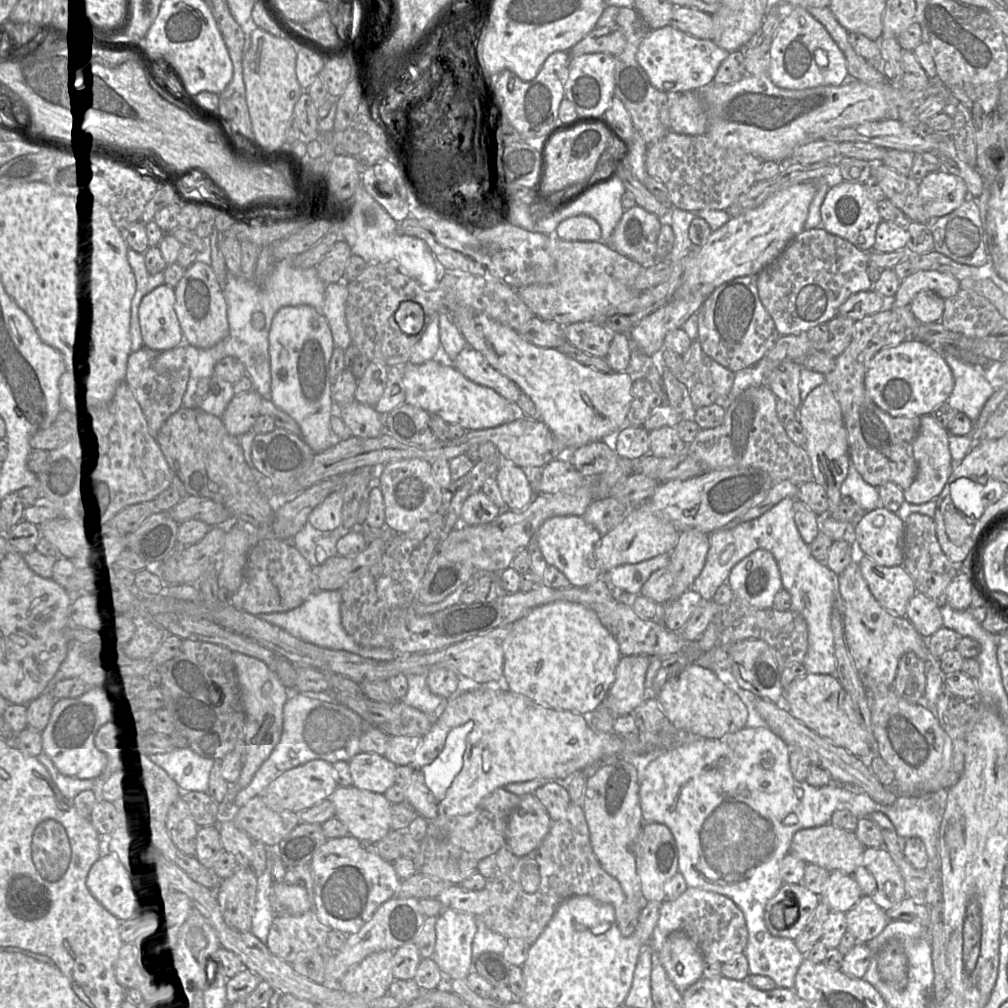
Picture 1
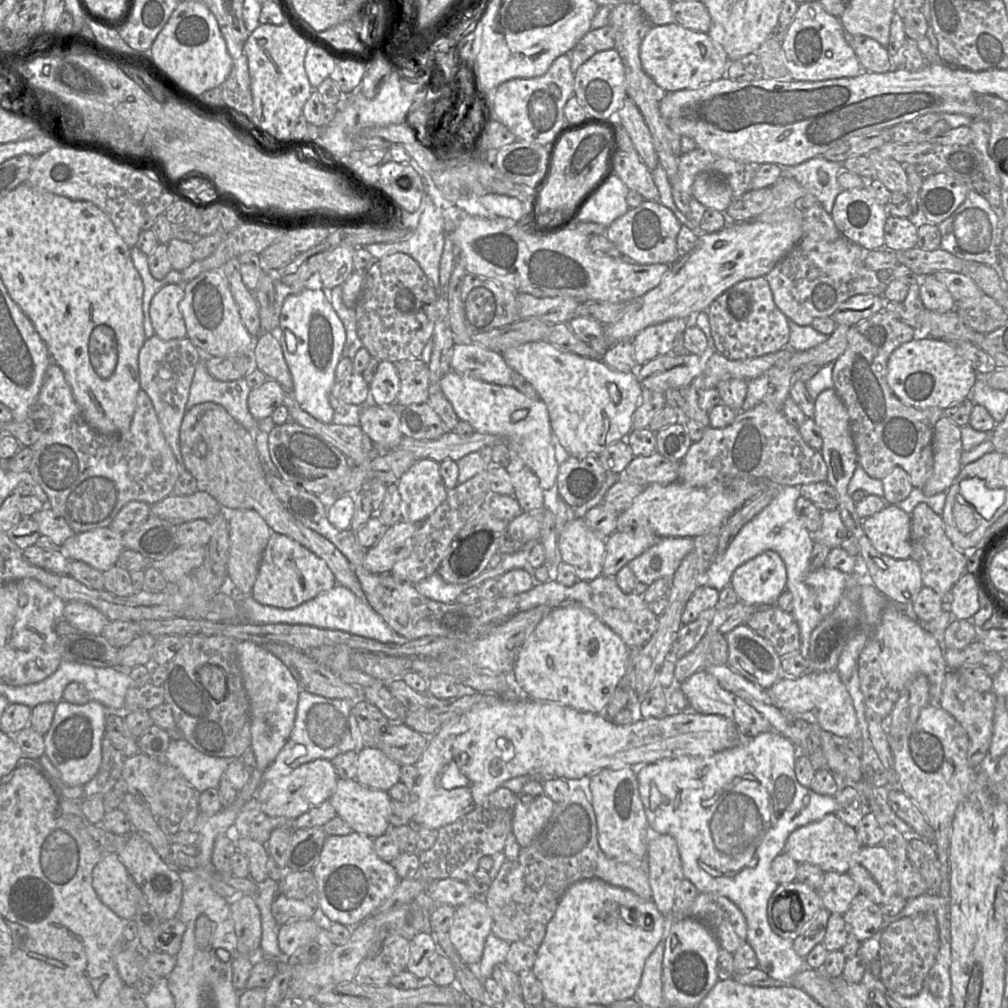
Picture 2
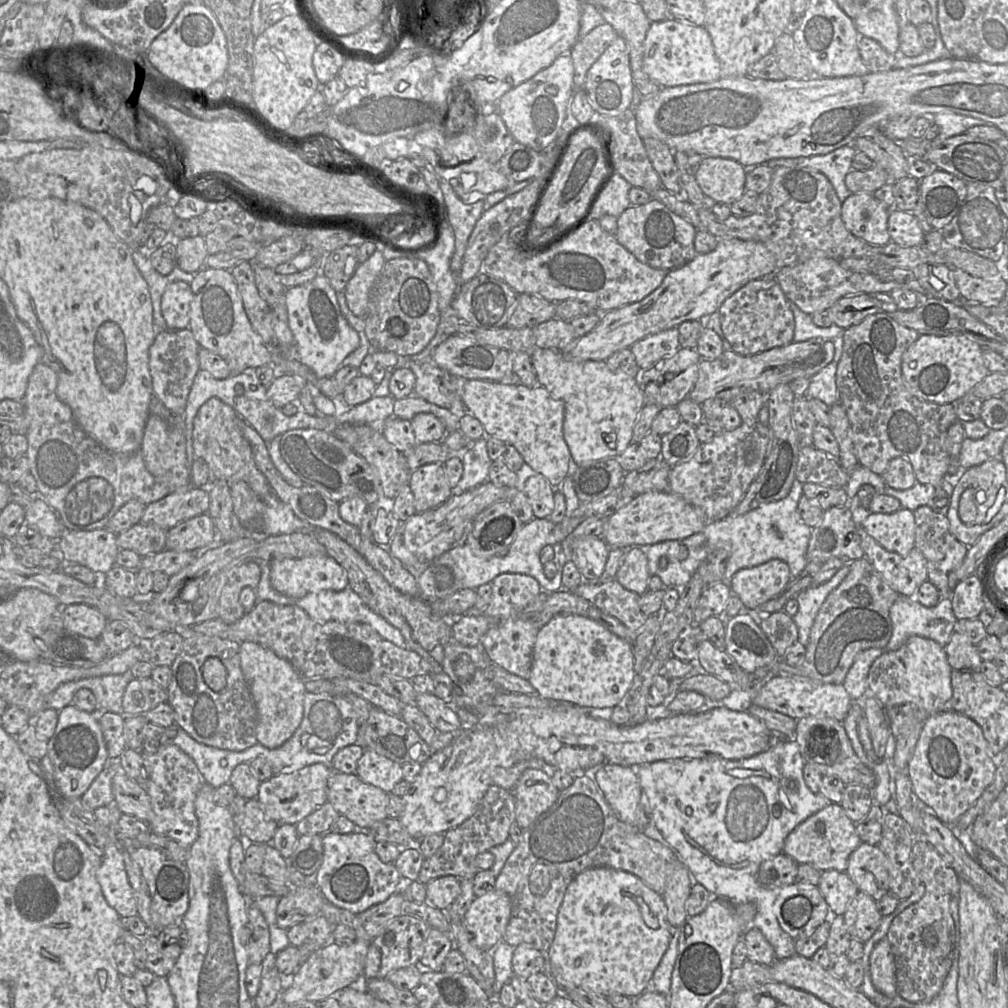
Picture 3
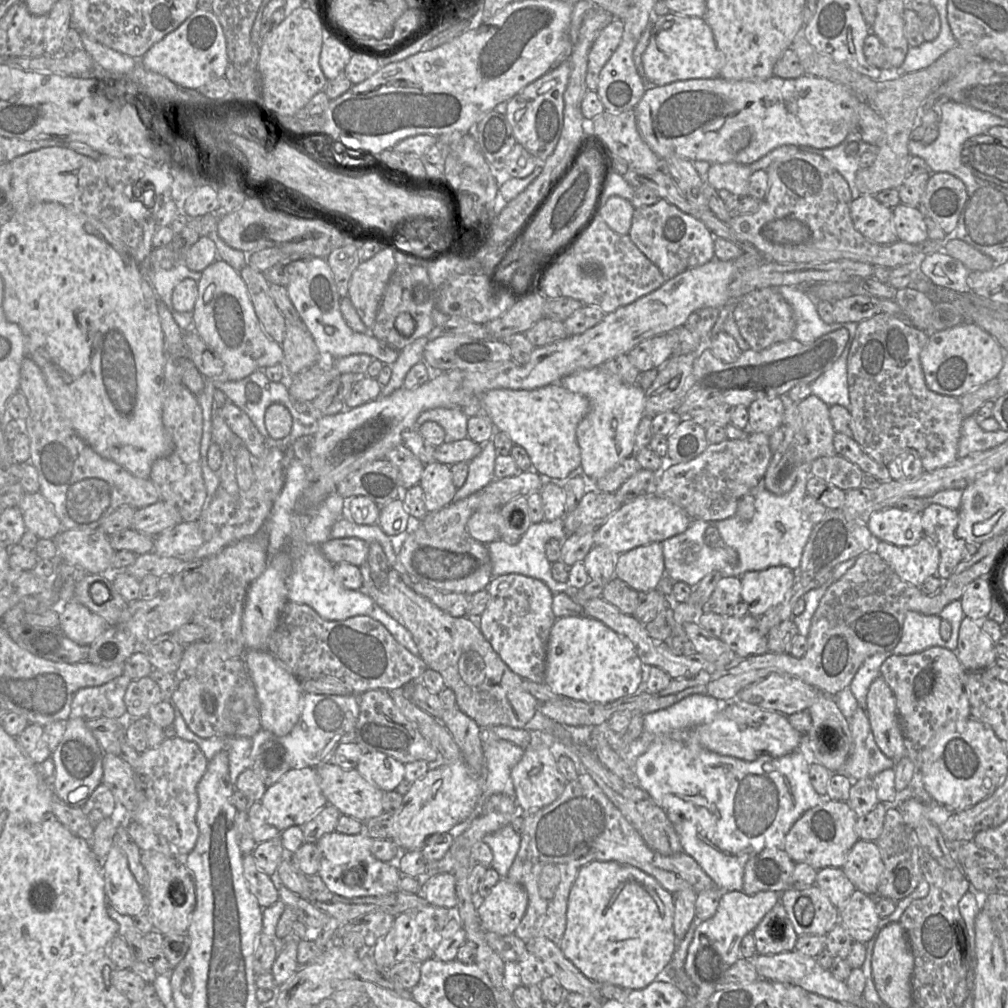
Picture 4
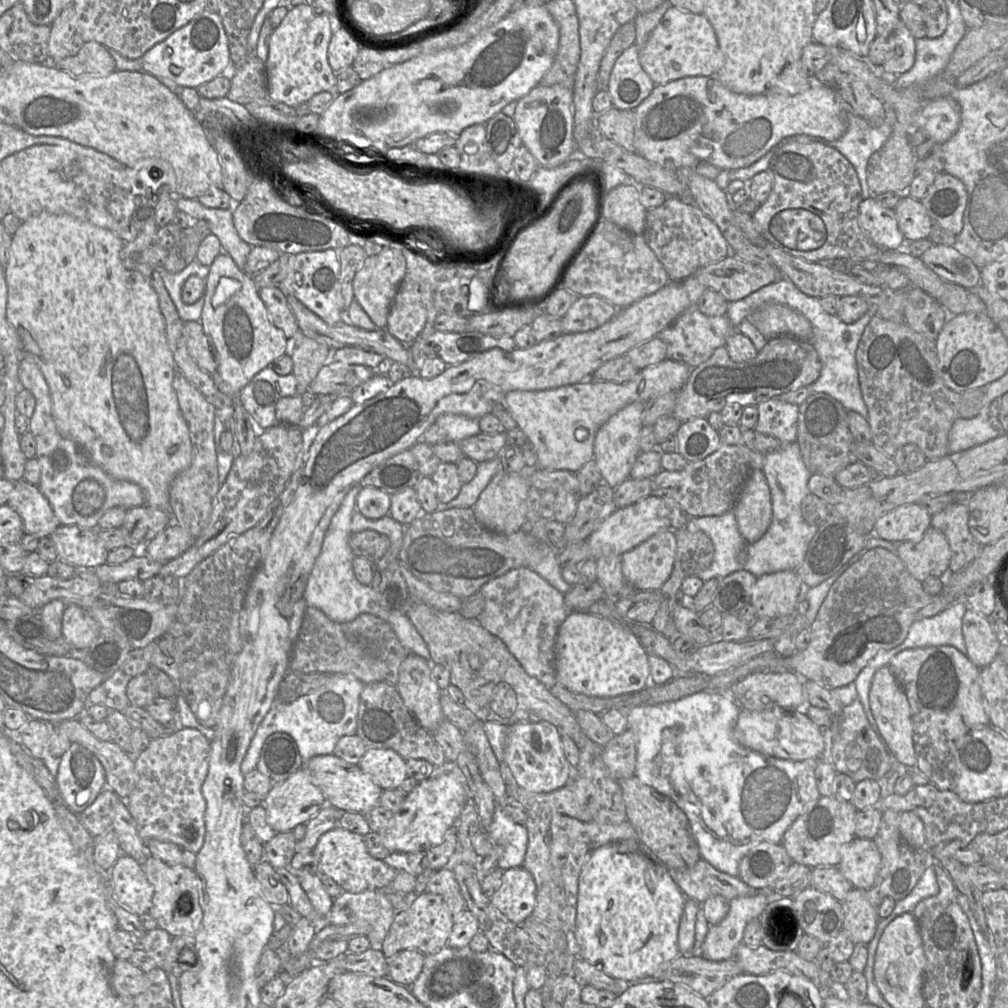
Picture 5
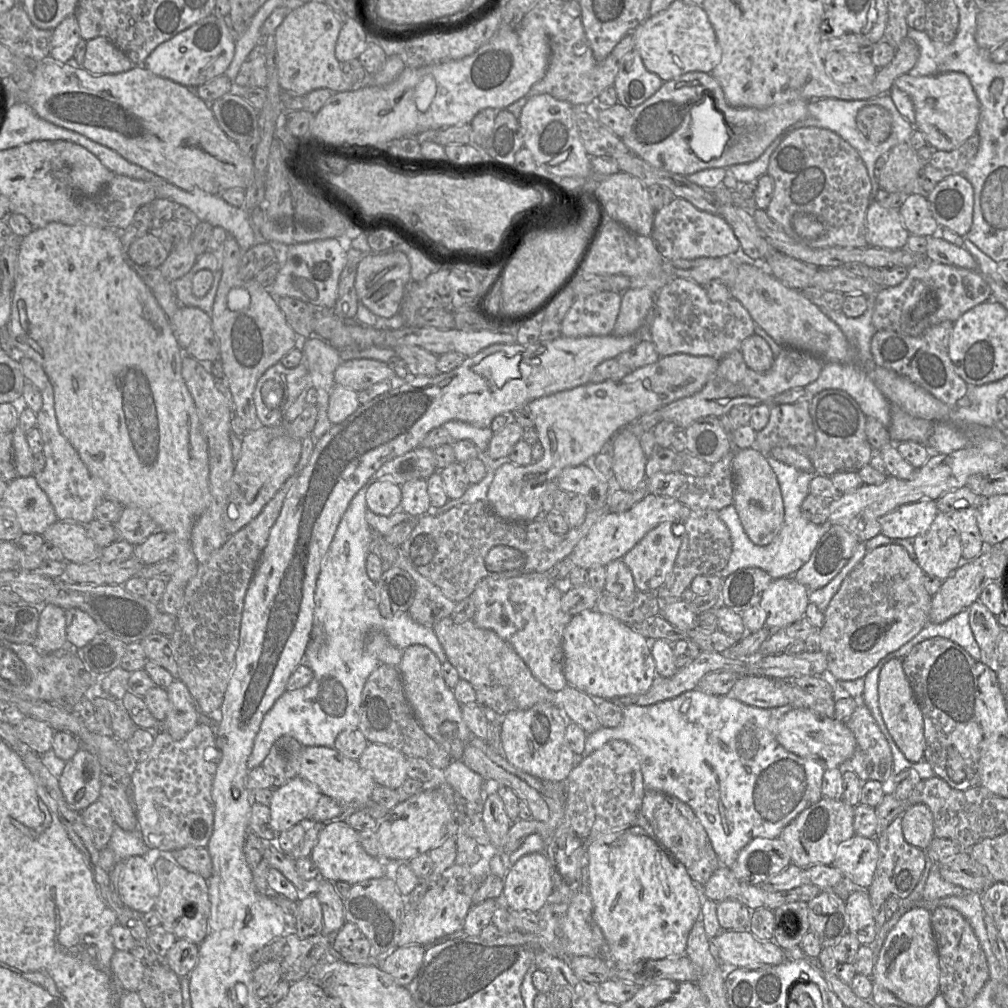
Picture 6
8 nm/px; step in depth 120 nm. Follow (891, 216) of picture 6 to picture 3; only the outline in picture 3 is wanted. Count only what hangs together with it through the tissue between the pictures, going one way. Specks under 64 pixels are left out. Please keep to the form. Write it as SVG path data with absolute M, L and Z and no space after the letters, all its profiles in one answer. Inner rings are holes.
M852 193L842 202L841 217L854 236L883 246L891 241L888 232L890 210L872 193Z

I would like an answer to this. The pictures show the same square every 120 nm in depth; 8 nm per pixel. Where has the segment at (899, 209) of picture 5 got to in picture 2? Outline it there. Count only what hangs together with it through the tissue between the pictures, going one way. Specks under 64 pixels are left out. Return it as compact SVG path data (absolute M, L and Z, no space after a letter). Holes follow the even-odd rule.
M889 216L884 226L883 248L902 251L915 248L918 223L914 219Z

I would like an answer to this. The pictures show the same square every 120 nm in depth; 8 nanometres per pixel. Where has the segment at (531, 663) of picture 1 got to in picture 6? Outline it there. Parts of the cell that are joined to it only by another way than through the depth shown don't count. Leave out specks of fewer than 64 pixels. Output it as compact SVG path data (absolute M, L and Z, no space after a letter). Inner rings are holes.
M597 610L573 616L563 633L564 675L569 685L597 702L646 693L656 678L651 643L626 623Z

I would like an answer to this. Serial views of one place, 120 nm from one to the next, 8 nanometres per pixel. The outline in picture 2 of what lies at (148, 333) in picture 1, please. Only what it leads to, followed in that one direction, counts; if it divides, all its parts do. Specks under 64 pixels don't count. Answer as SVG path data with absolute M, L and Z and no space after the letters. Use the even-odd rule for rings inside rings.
M168 284L161 288L150 303L150 320L155 335L164 341L186 337L186 326L180 311L184 284Z

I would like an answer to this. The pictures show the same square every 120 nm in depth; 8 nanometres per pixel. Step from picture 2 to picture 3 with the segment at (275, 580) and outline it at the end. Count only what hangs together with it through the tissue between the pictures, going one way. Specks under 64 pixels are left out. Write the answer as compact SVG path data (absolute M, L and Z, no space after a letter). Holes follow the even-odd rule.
M328 555L272 559L269 564L271 586L287 597L297 599L312 592L348 587L346 571Z

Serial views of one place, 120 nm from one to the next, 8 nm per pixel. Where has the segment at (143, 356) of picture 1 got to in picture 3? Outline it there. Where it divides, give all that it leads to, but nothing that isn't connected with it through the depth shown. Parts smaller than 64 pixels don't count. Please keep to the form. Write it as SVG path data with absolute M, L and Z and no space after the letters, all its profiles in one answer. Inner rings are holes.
M163 330L157 333L149 349L149 371L152 377L154 397L174 415L182 415L186 401L199 369L198 352L200 346L191 330Z

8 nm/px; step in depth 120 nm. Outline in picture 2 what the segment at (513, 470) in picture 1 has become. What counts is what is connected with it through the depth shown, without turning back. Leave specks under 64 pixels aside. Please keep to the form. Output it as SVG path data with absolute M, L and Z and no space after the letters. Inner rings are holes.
M528 466L512 473L511 483L514 488L514 497L517 499L523 512L544 508L544 490L540 487L538 477Z

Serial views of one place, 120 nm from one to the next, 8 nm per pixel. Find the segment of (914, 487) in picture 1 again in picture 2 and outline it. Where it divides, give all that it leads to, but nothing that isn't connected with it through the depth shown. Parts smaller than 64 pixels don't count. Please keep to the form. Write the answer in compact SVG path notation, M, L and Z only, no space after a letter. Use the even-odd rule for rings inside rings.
M942 416L935 424L932 450L933 473L922 487L926 496L947 492L962 468L961 429L947 417Z

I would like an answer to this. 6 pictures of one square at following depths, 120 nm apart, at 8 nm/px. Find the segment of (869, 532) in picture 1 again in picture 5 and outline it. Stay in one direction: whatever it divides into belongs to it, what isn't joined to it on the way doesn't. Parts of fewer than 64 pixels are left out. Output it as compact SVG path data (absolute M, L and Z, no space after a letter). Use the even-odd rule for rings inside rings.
M904 504L881 516L873 534L892 542L917 542L930 527L930 521L931 515L919 504Z

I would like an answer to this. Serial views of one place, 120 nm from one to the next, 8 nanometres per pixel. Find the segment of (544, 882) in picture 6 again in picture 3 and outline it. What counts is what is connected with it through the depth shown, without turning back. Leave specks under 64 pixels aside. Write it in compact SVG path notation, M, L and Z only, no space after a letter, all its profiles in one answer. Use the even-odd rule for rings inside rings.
M494 888L475 897L463 917L463 924L479 949L492 952L502 941L510 916L510 897Z

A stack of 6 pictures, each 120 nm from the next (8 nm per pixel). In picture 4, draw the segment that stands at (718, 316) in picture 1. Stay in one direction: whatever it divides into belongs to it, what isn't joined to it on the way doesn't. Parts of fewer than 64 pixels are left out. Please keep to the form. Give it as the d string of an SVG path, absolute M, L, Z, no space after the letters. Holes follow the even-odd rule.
M775 287L756 289L735 300L733 317L741 336L754 351L792 338L795 330L792 308Z

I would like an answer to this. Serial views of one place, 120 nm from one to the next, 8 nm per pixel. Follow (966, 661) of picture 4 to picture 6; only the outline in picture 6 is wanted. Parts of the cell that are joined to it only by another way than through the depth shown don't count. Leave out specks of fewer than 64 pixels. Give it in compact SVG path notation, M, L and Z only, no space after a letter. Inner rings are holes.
M979 600L966 609L969 609L970 627L982 651L981 662L996 672L997 644L1004 628L998 624L997 616Z

